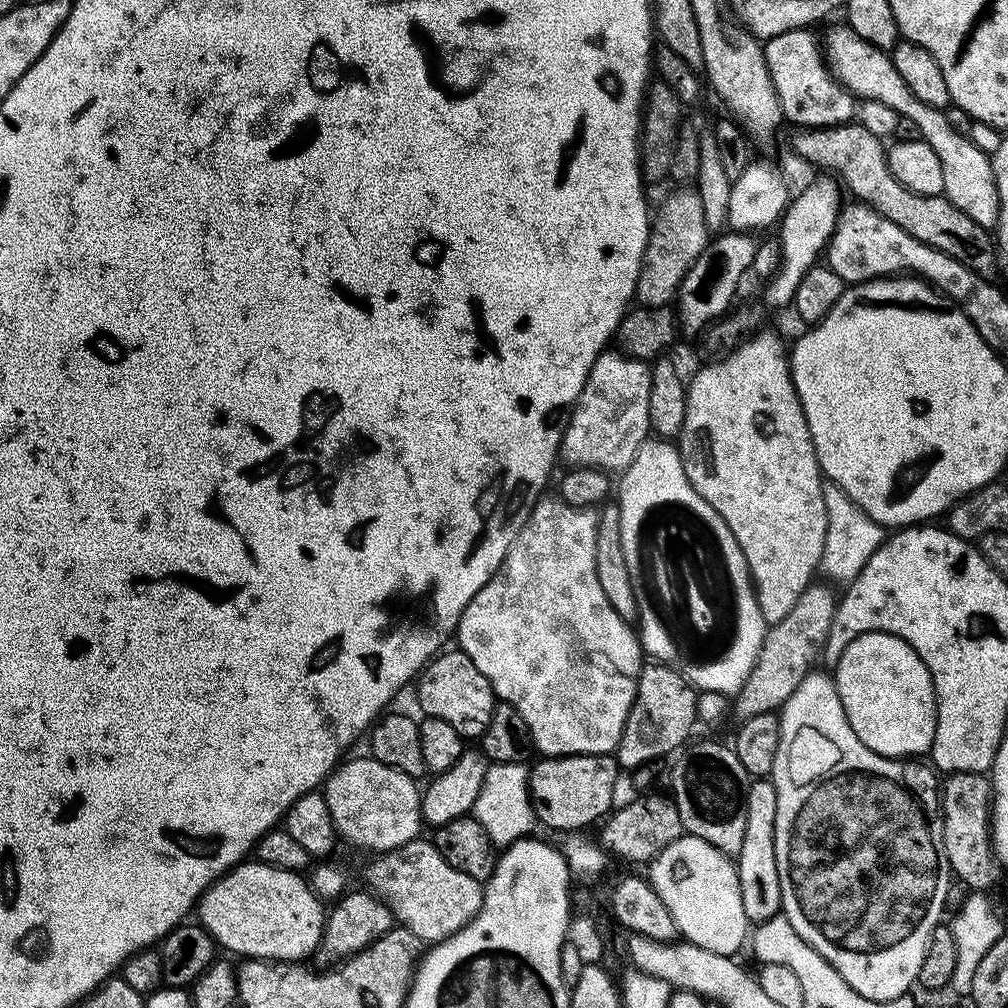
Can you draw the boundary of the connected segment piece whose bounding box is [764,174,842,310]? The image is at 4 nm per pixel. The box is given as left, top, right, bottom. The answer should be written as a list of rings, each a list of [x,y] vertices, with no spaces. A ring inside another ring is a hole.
[[[822,174],[817,180],[812,180],[805,186],[804,192],[791,197],[790,203],[784,209],[779,221],[778,239],[780,241],[780,268],[775,276],[767,281],[768,289],[764,292],[764,300],[772,310],[786,307],[793,303],[799,283],[803,276],[817,263],[816,255],[823,253],[826,243],[832,237],[836,228],[836,219],[841,214],[841,185],[831,175]]]

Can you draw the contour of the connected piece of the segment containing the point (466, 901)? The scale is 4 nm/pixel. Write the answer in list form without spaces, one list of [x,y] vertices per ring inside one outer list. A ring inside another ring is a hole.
[[[417,838],[389,852],[373,855],[364,868],[364,880],[371,891],[386,901],[397,925],[408,928],[421,942],[439,942],[465,928],[478,914],[484,901],[484,884],[470,878],[470,874],[462,874],[462,870],[454,870],[454,866],[442,858],[435,843],[424,839]]]

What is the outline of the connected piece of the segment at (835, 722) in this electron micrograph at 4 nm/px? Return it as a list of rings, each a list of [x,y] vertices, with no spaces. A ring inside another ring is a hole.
[[[819,670],[809,672],[808,676],[799,683],[798,688],[794,690],[794,694],[791,694],[789,700],[779,709],[778,715],[780,717],[778,754],[774,754],[774,770],[772,771],[770,779],[774,786],[774,790],[778,794],[778,814],[776,815],[776,821],[774,822],[774,854],[776,855],[776,861],[778,862],[778,882],[782,886],[782,902],[780,903],[782,914],[788,919],[790,926],[794,926],[794,930],[798,930],[800,937],[814,950],[818,950],[818,954],[822,954],[822,958],[826,958],[826,962],[830,962],[830,966],[834,966],[834,970],[838,970],[838,974],[842,974],[842,978],[846,978],[846,982],[850,982],[850,986],[854,990],[858,990],[858,994],[862,994],[862,998],[874,998],[874,1002],[886,1002],[887,1000],[893,1000],[894,998],[903,996],[911,989],[908,988],[911,984],[915,985],[917,981],[919,981],[920,971],[922,970],[922,958],[926,954],[926,942],[930,938],[932,931],[936,929],[937,924],[941,923],[943,916],[940,915],[943,914],[944,903],[948,900],[948,883],[953,883],[954,880],[952,869],[948,866],[944,843],[942,842],[944,818],[940,810],[940,792],[938,791],[937,773],[933,771],[927,763],[925,763],[926,765],[919,764],[922,763],[919,759],[892,759],[883,756],[882,754],[875,753],[874,750],[870,750],[870,747],[864,745],[862,739],[854,734],[854,729],[850,726],[850,722],[847,721],[846,712],[843,709],[842,701],[838,696],[838,690],[836,689],[836,682],[828,672],[827,674],[819,672]]]

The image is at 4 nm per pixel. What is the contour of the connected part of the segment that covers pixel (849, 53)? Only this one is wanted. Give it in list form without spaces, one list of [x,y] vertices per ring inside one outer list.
[[[847,26],[830,29],[822,36],[822,51],[832,75],[852,93],[853,97],[861,101],[873,100],[888,106],[899,117],[910,119],[918,126],[920,139],[928,143],[930,150],[938,154],[938,162],[942,162],[943,195],[981,227],[987,230],[995,229],[1000,219],[1000,199],[989,153],[983,152],[974,141],[968,140],[972,138],[965,133],[958,132],[954,126],[950,126],[947,115],[941,109],[918,102],[918,98],[910,94],[906,82],[902,82],[902,74],[894,70],[891,55],[885,49],[862,42],[862,38],[854,34],[854,30]]]

